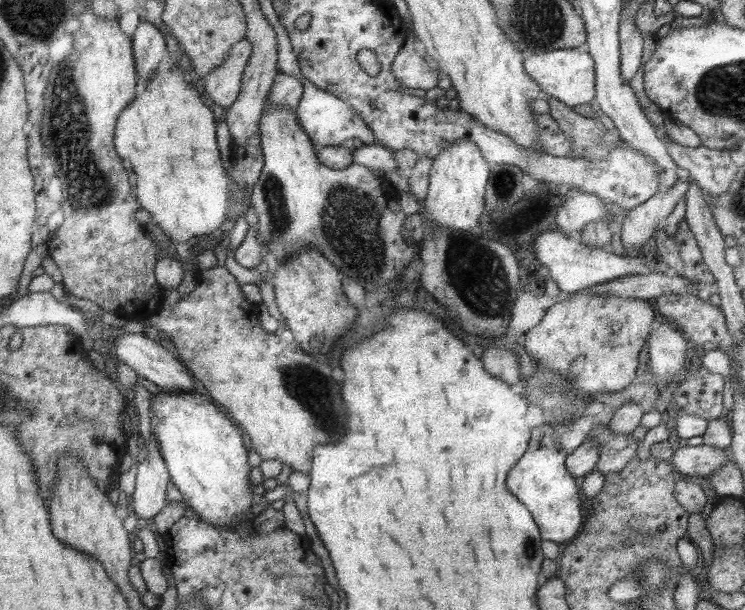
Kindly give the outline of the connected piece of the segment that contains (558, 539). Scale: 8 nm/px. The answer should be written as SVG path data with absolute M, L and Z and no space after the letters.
M538 425L531 429L528 448L507 478L508 491L525 504L525 508L529 508L541 536L555 543L568 542L581 526L581 498L572 473L565 468L566 459L567 453L561 449L558 429L552 425Z

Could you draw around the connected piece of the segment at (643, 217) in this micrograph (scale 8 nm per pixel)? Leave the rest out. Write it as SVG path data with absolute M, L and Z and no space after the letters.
M681 174L668 190L660 189L645 203L626 211L618 228L623 248L630 253L637 252L645 240L663 227L668 214L679 200L684 199L687 190L688 182Z

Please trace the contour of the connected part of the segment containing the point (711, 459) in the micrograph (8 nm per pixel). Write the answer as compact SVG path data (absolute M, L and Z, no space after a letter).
M682 443L673 452L670 462L676 472L688 479L703 480L719 466L723 466L729 458L727 448L720 449L707 445L689 446Z

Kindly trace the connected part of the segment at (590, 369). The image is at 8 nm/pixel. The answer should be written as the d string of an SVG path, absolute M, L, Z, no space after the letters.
M587 291L563 295L549 307L537 326L525 333L524 349L538 364L559 373L581 394L619 392L631 383L637 356L655 318L645 299L602 297Z

